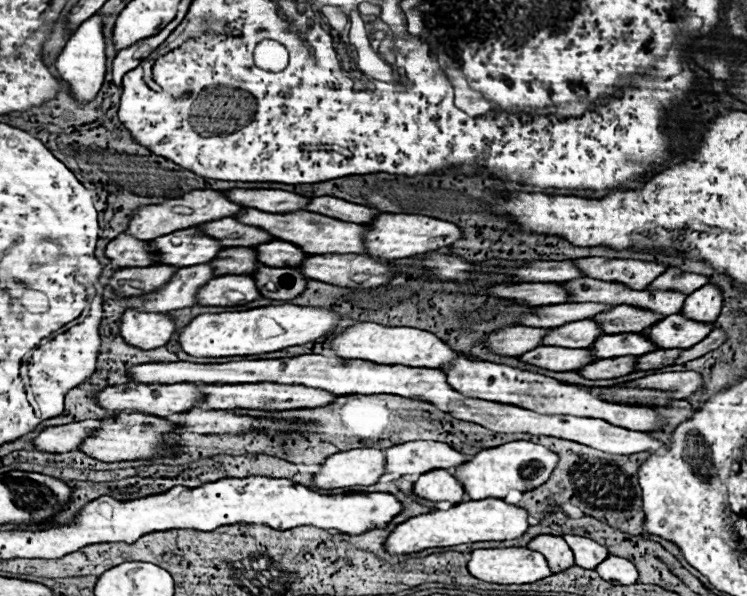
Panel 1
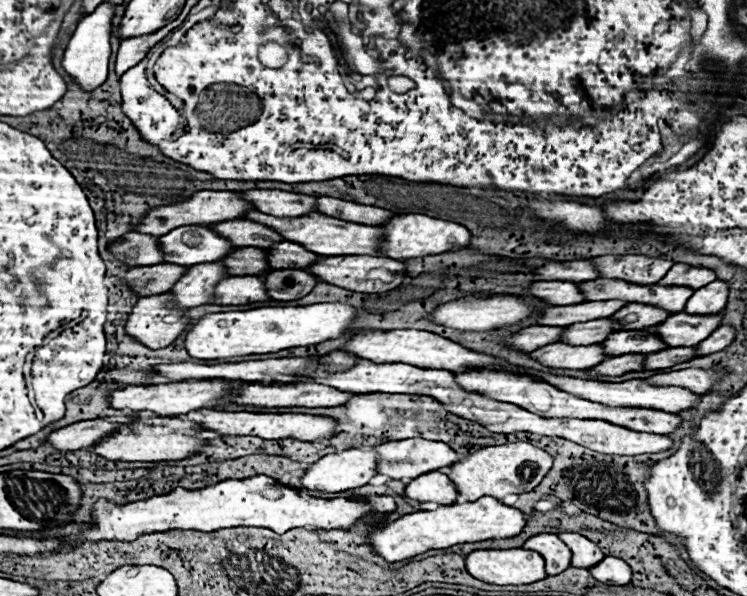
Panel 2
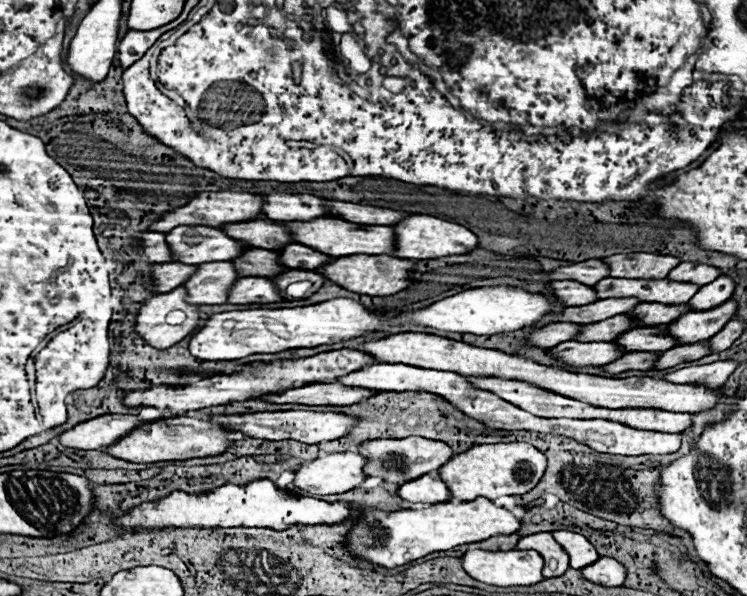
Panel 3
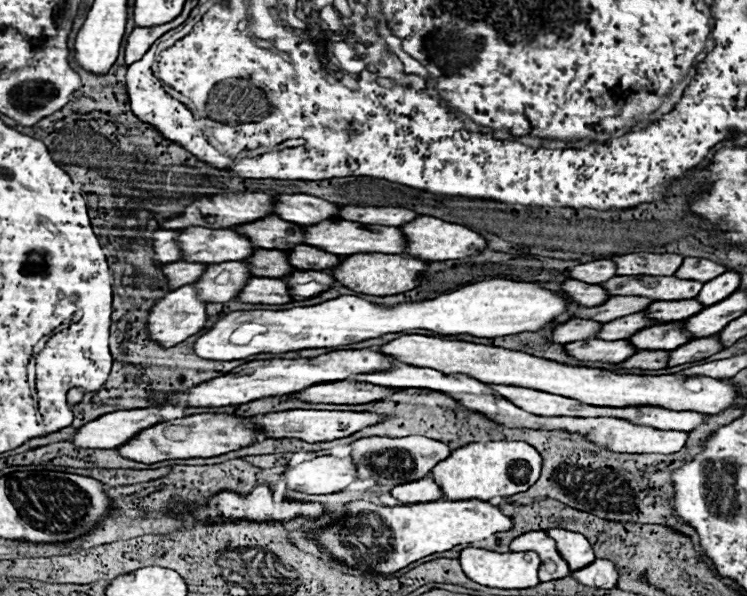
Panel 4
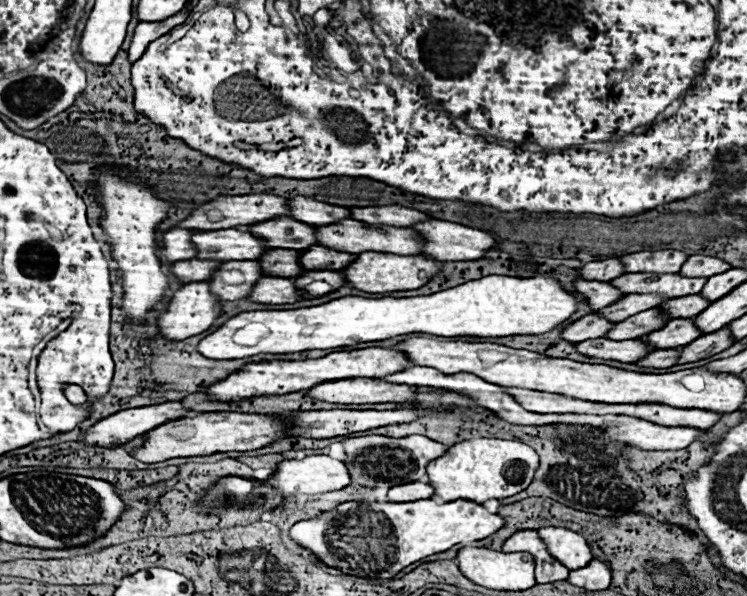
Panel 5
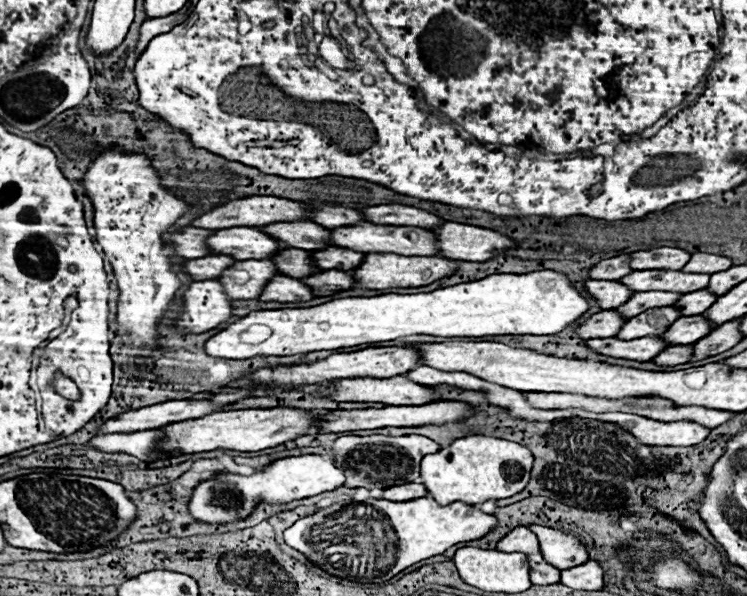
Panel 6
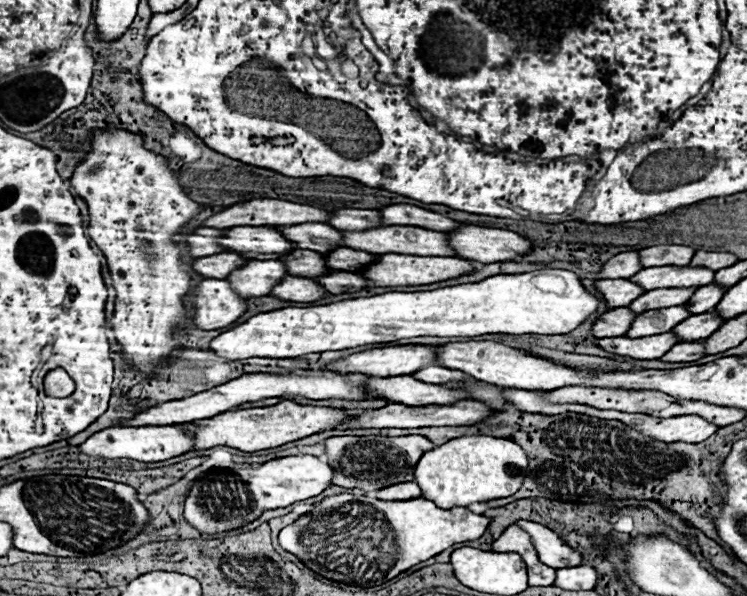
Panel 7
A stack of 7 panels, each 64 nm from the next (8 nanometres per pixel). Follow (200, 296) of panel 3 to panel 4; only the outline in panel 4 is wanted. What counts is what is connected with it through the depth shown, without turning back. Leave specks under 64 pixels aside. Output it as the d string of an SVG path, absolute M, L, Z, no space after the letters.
M246 262L210 264L194 286L198 286L198 294L206 302L230 302L246 286L250 276L252 274Z

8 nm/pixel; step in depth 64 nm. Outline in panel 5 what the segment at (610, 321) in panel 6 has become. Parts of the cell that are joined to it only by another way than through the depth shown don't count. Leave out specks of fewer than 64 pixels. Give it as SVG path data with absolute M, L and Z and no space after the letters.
M588 314L574 324L570 324L564 332L562 338L568 342L582 342L582 340L592 340L592 338L604 338L606 332L614 328L614 322L598 316L598 314Z

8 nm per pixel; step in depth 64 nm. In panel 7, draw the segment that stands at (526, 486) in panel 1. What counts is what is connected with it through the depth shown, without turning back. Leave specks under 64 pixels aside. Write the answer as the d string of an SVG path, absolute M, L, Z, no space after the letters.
M460 436L424 452L416 464L414 482L422 488L422 496L438 504L438 508L454 508L512 496L522 486L526 466L528 458L524 450L512 440L492 436Z

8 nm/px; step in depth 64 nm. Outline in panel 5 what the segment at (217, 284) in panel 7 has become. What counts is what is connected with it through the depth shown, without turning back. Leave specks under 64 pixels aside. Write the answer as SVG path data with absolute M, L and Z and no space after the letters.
M190 282L190 284L184 284L170 300L168 308L164 314L160 314L156 320L158 320L158 328L162 330L162 336L168 338L168 340L184 340L184 338L190 338L190 336L196 336L204 330L208 330L216 318L220 318L222 314L222 300L212 294L208 282Z

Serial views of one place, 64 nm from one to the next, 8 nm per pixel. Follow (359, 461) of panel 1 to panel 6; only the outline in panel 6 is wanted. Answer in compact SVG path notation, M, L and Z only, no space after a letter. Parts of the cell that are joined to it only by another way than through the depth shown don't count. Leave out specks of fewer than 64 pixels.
M304 454L290 456L268 464L264 470L254 474L234 474L220 472L218 476L200 482L194 488L194 494L188 502L188 512L194 520L204 524L232 524L248 518L260 502L268 504L286 504L292 500L310 498L322 492L336 490L344 484L342 470L334 466L334 460L328 456Z

